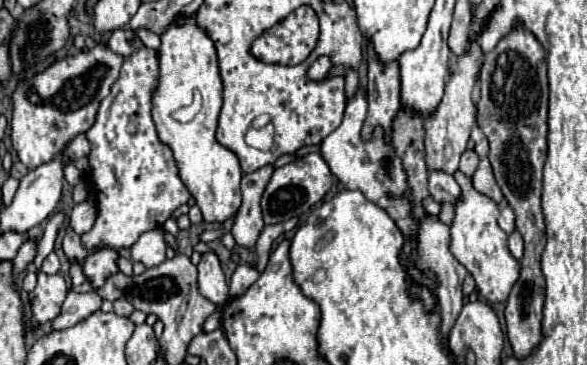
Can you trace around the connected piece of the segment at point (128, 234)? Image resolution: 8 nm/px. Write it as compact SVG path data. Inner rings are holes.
M141 48L141 52L135 52L129 56L129 60L123 62L121 74L111 86L109 96L101 102L95 124L87 130L87 138L91 142L91 154L89 154L89 176L93 186L93 198L97 204L97 220L91 232L81 236L83 246L93 248L99 244L105 244L109 248L129 248L141 232L149 232L155 228L161 228L163 222L181 206L185 204L191 194L185 188L185 184L179 178L179 170L173 158L173 152L167 144L163 144L157 136L153 118L151 118L151 98L157 90L157 72L159 64L155 58L155 50Z

